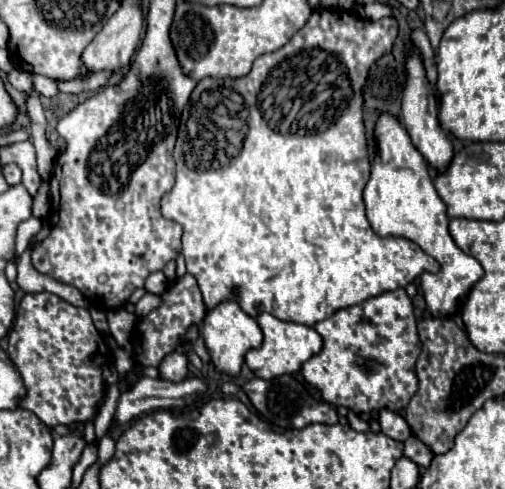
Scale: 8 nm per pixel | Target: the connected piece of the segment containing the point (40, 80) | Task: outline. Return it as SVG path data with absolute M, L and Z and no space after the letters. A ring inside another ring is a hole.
M34 76L34 90L46 98L52 98L58 94L58 84L46 76Z

